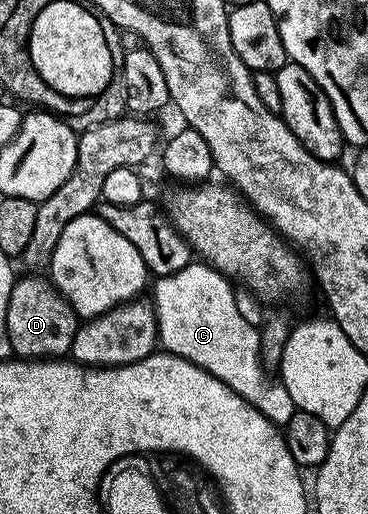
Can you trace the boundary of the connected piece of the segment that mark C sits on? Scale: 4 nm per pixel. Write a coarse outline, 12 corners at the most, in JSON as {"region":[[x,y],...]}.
{"region":[[206,262],[158,277],[158,347],[276,426],[297,411],[267,377],[260,329]]}

